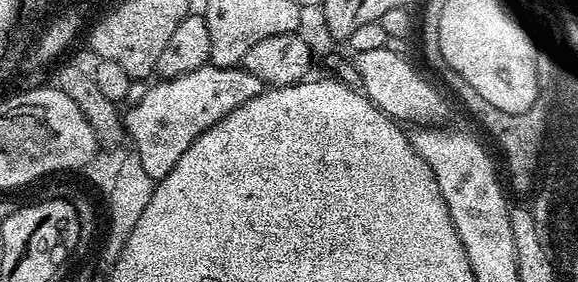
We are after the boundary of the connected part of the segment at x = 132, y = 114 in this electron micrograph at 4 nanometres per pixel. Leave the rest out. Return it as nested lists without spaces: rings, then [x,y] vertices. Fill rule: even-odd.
[[[210,64],[197,68],[193,72],[185,72],[185,76],[164,78],[156,83],[156,86],[149,87],[124,113],[126,137],[129,142],[131,138],[132,144],[135,145],[132,146],[134,154],[139,157],[145,172],[149,172],[149,176],[155,183],[165,176],[169,176],[169,172],[173,172],[173,164],[177,164],[177,160],[181,160],[181,156],[185,156],[189,144],[193,144],[193,140],[197,140],[197,136],[201,136],[201,132],[213,128],[213,124],[217,124],[225,116],[229,116],[229,112],[233,112],[233,108],[241,108],[241,104],[245,104],[245,100],[253,100],[253,96],[257,96],[265,89],[263,82],[257,80],[257,76],[253,76],[239,66],[213,66]]]

